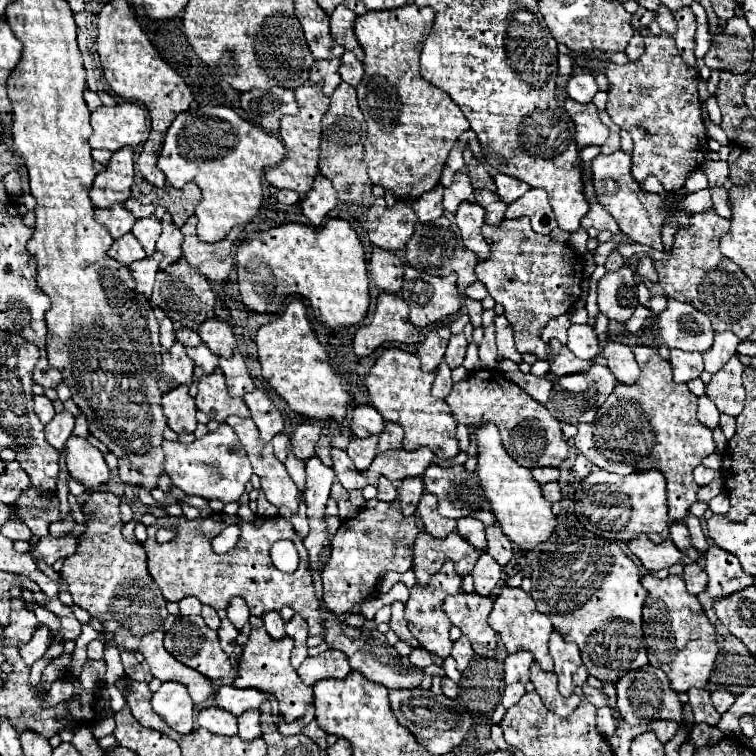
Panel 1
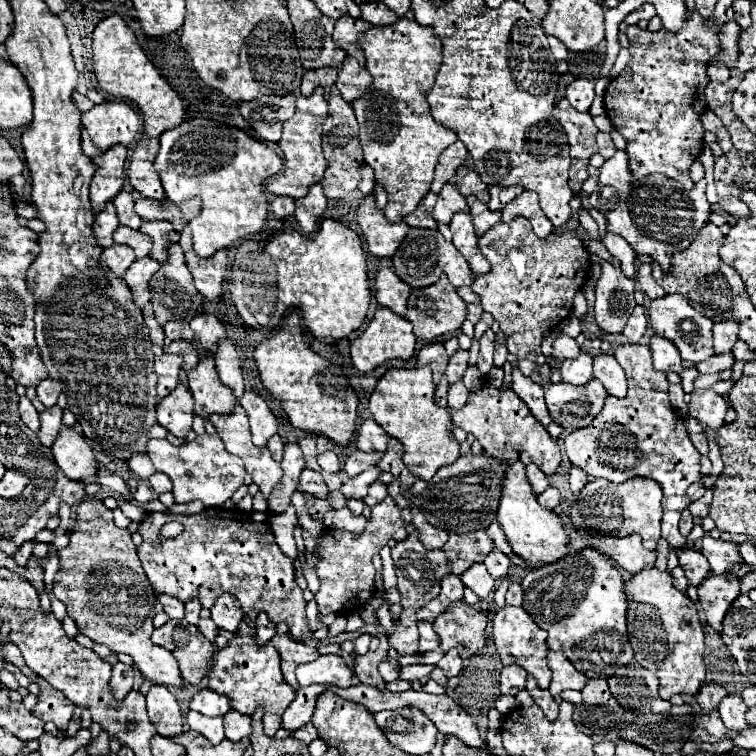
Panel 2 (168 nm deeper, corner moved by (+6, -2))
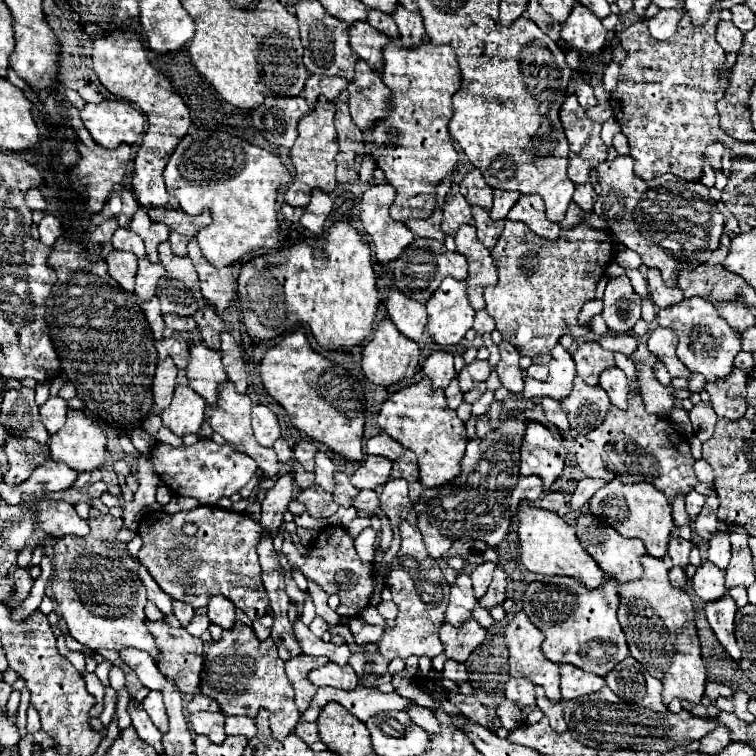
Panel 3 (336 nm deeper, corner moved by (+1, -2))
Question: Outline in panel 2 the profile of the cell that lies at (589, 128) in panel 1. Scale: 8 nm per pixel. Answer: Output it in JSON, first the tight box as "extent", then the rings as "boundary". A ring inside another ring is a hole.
{"extent":[553,100,599,186],"boundary":[[[561,100],[555,104],[553,116],[561,122],[563,130],[567,132],[569,148],[571,148],[569,176],[571,176],[571,182],[577,182],[579,186],[585,178],[585,168],[589,166],[589,158],[597,152],[595,136],[599,128],[593,124],[593,118],[589,112],[575,110],[567,100]]]}

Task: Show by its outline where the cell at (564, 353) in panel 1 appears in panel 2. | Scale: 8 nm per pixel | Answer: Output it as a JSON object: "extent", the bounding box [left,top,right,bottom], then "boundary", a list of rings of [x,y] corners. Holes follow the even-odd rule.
{"extent":[555,352,593,384],"boundary":[[[581,352],[575,360],[561,360],[555,364],[561,372],[561,382],[567,384],[585,384],[593,378],[593,358],[587,352]]]}

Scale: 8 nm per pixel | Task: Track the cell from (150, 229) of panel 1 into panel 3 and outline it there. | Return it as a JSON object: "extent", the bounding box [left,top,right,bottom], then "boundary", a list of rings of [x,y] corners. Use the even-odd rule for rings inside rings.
{"extent":[112,228,146,258],"boundary":[[[118,228],[114,238],[112,238],[112,246],[116,250],[124,250],[124,252],[132,252],[136,254],[138,258],[144,258],[146,256],[146,250],[144,250],[144,244],[142,244],[142,238],[134,232],[130,232],[128,228]]]}

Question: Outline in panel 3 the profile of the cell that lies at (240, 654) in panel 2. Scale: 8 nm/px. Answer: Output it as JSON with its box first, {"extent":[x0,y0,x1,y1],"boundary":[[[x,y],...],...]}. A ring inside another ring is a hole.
{"extent":[200,620,300,740],"boundary":[[[240,620],[234,622],[234,628],[223,630],[218,642],[206,646],[204,666],[200,672],[200,692],[216,700],[226,716],[256,718],[260,708],[270,710],[270,730],[276,740],[284,740],[292,734],[300,720],[300,712],[294,704],[294,690],[286,678],[284,662],[278,660],[274,640],[268,638],[260,642],[254,636],[254,630],[244,626]]]}

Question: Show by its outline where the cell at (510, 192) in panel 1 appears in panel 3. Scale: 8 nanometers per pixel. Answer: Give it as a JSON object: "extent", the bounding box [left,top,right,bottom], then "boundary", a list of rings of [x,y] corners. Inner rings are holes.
{"extent":[490,190,520,220],"boundary":[[[494,190],[494,206],[490,210],[492,220],[504,220],[508,210],[514,206],[514,202],[520,198],[518,192],[506,192],[506,190]]]}

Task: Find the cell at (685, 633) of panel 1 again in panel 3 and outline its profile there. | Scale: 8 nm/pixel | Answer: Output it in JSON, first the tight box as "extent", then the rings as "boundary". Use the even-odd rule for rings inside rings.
{"extent":[618,556,706,706],"boundary":[[[642,556],[640,564],[644,568],[642,576],[618,586],[618,620],[626,634],[630,656],[636,658],[654,678],[662,680],[662,702],[666,706],[674,698],[700,704],[704,696],[706,668],[700,656],[700,640],[694,626],[692,600],[684,590],[670,584],[668,568],[664,570],[662,560]]]}

